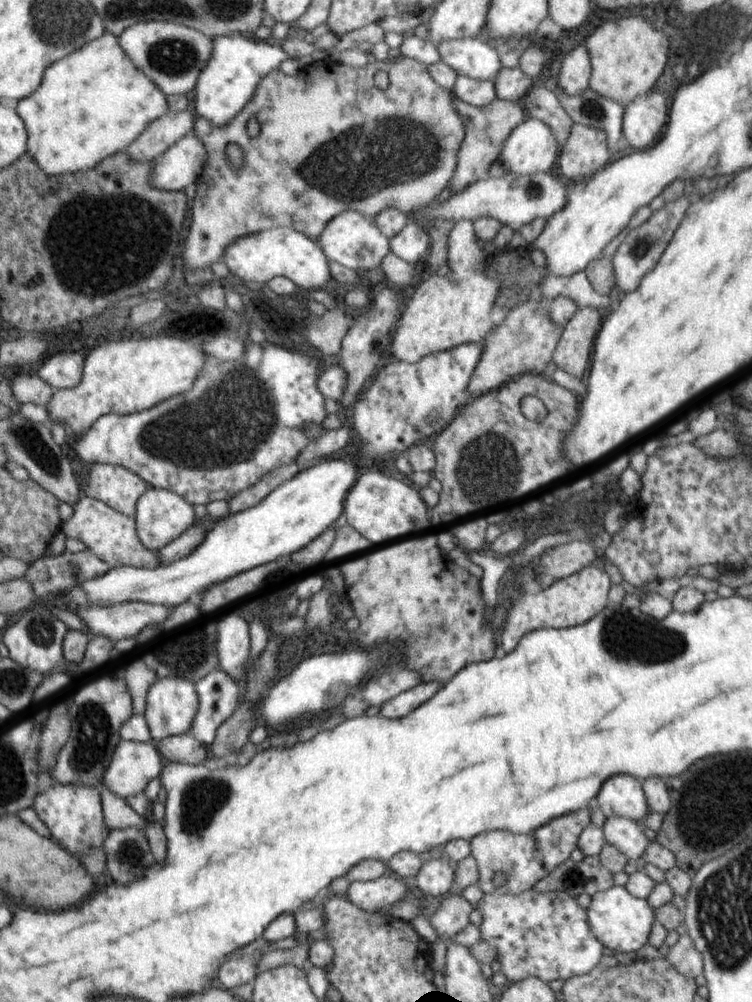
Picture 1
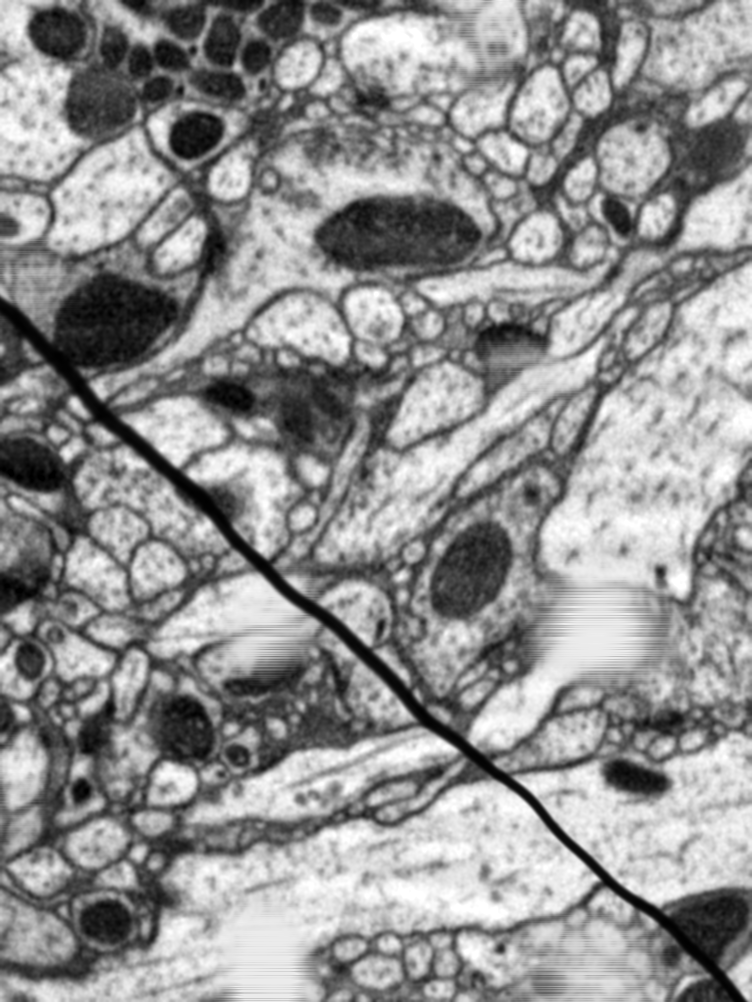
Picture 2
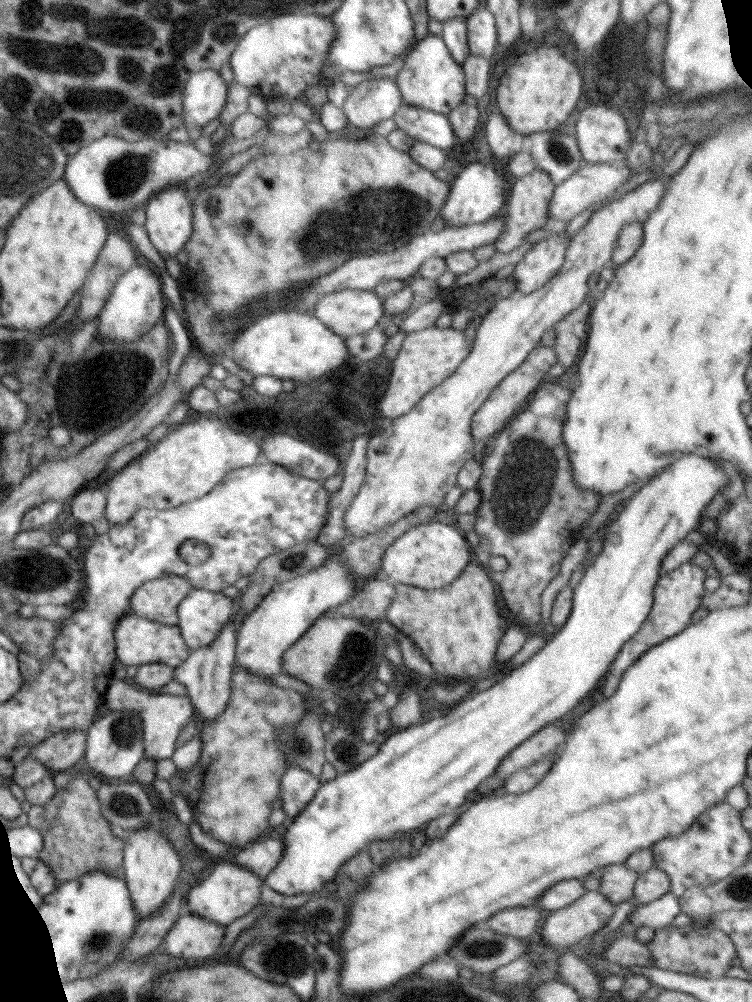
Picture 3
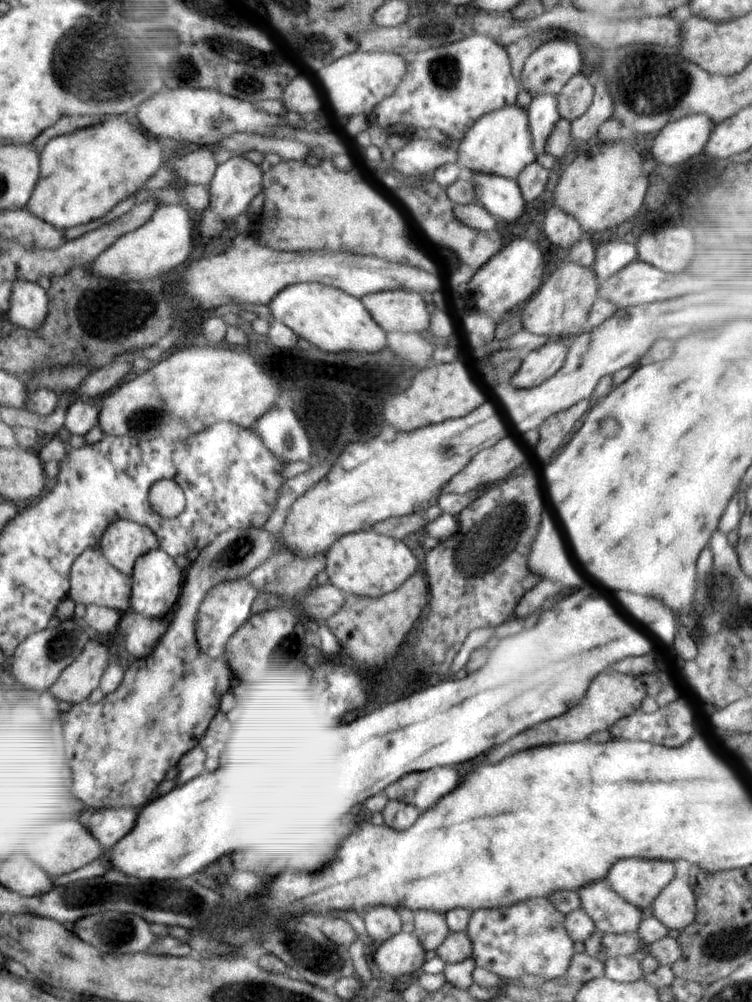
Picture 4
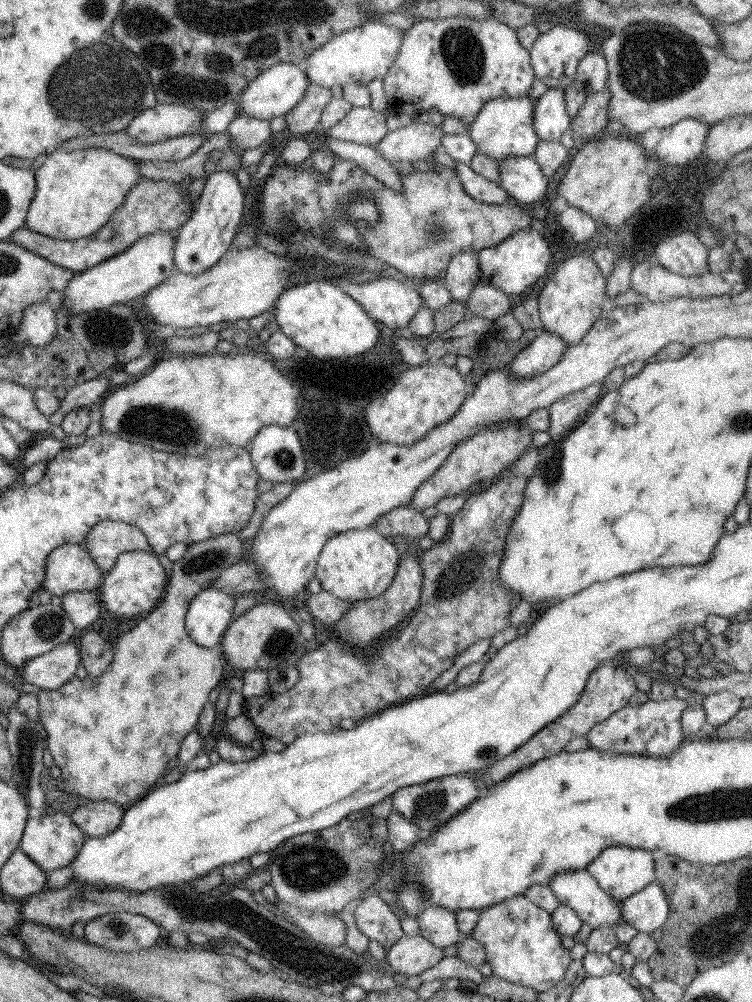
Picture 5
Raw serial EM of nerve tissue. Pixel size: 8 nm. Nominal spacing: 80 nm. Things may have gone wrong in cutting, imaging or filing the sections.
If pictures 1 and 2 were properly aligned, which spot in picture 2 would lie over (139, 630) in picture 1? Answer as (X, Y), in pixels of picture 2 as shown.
(122, 676)

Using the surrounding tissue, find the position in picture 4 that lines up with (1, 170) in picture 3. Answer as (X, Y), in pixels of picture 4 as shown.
(85, 70)

